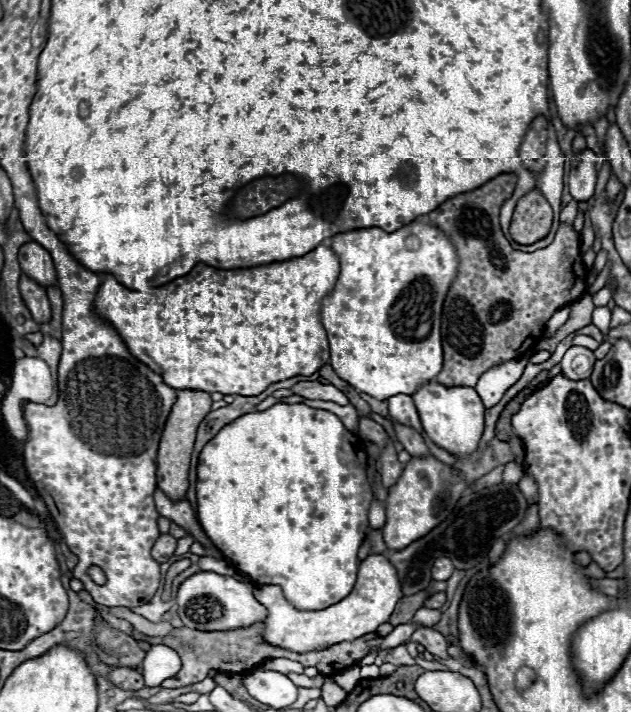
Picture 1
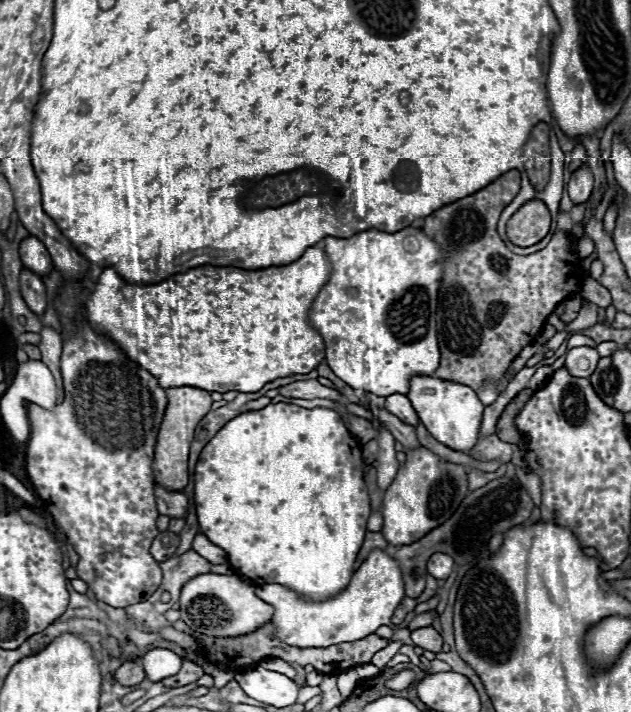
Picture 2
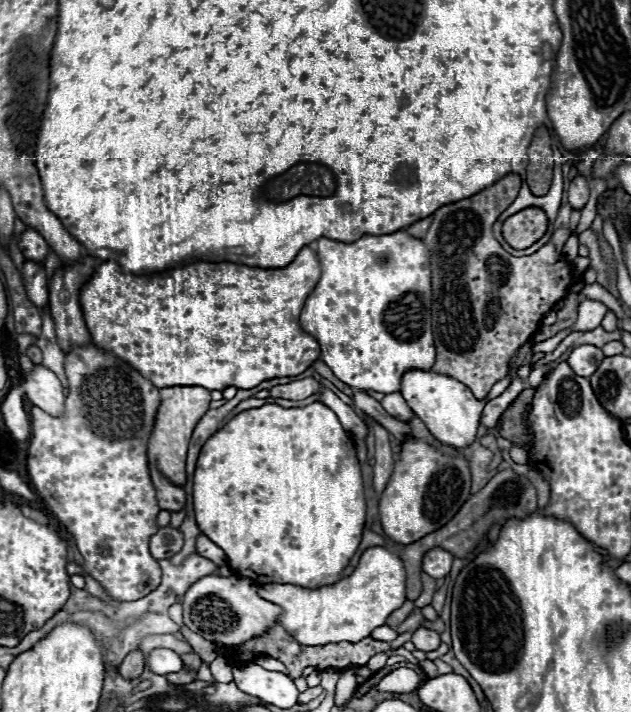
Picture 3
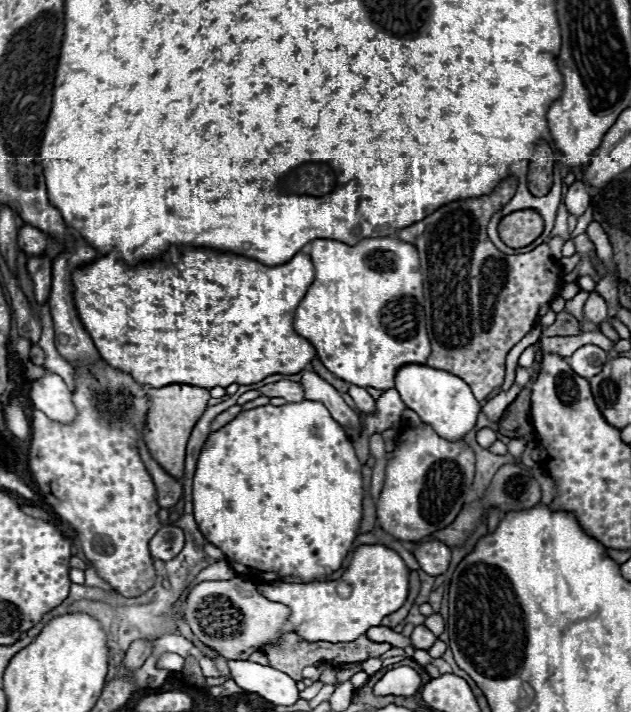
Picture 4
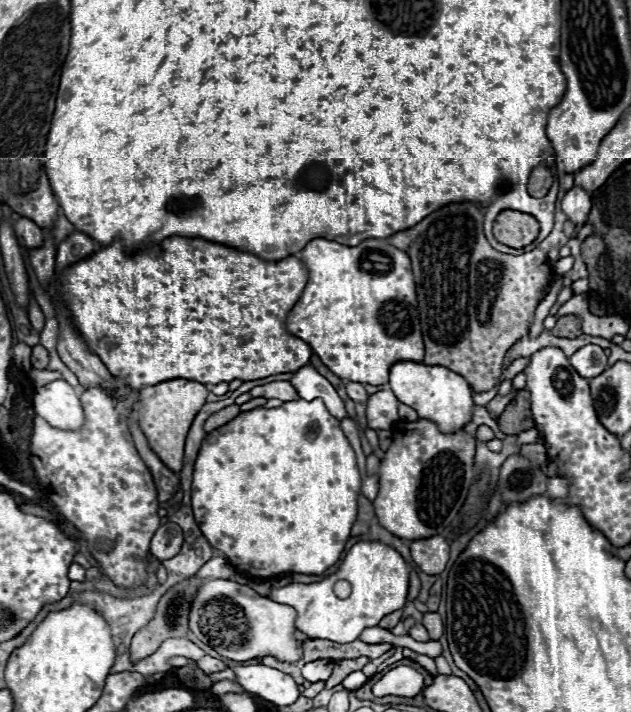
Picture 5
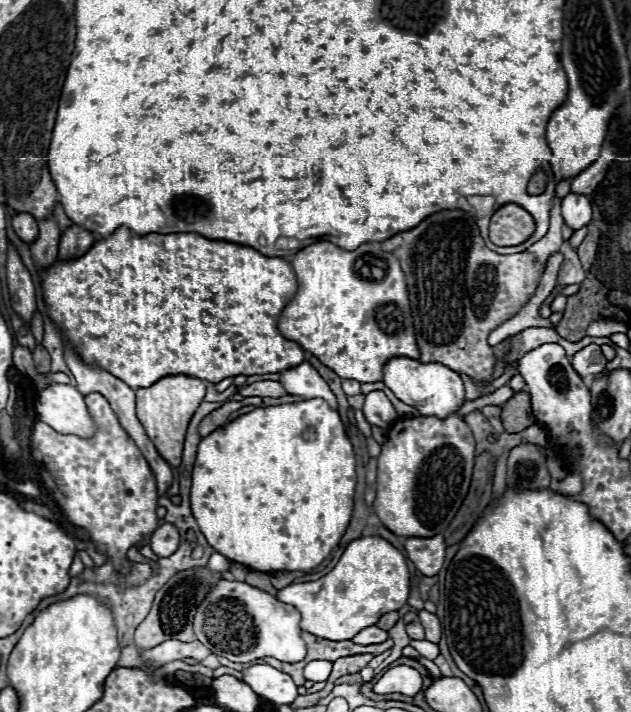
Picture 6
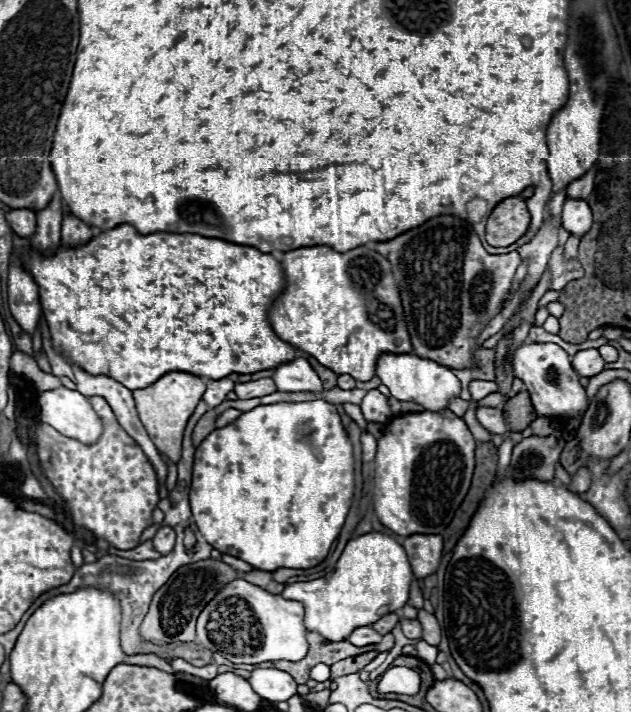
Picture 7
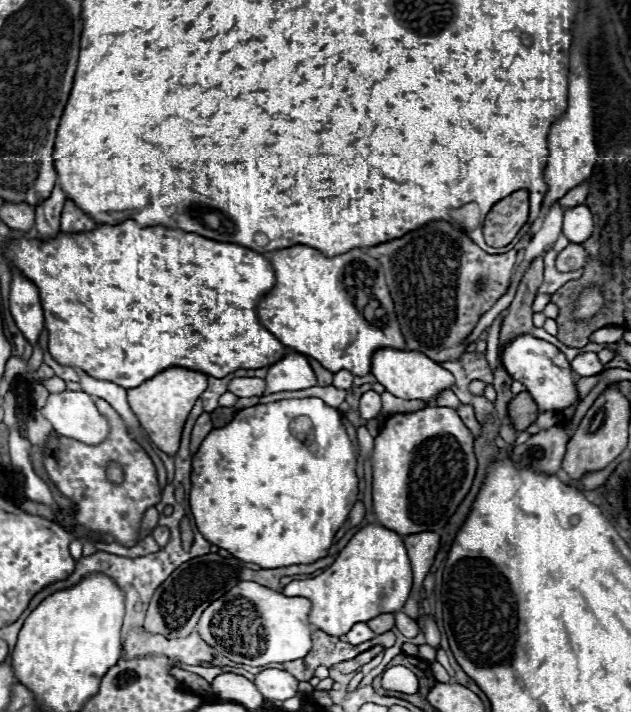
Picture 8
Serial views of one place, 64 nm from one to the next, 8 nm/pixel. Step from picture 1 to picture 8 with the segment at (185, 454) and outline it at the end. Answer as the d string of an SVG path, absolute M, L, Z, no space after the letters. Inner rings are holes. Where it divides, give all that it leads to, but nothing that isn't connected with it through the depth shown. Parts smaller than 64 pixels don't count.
M168 368L156 374L154 378L146 380L144 384L128 390L128 404L132 412L138 416L142 428L148 432L150 440L166 454L174 456L180 446L180 434L182 426L194 406L194 402L200 398L200 394L206 390L206 374L188 370L188 368Z

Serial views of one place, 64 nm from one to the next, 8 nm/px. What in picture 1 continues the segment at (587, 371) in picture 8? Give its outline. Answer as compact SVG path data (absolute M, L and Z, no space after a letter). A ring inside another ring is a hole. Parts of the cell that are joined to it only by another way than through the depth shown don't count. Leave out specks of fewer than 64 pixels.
M572 346L564 358L562 358L562 372L568 378L576 378L576 380L586 380L588 374L592 374L596 356L592 350L582 348L582 346Z

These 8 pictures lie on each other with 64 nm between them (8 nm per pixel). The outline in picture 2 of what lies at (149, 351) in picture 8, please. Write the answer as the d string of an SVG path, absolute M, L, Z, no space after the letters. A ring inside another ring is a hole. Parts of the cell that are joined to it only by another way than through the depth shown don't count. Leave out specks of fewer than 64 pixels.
M308 248L298 260L286 264L286 266L270 266L270 268L258 268L258 270L242 270L242 268L234 268L234 266L196 266L190 268L188 272L182 274L174 274L158 284L130 284L128 280L120 278L116 274L116 270L112 266L104 268L98 282L94 284L94 290L88 294L86 298L86 318L90 322L90 326L94 328L96 334L110 338L120 352L124 352L130 360L134 360L136 364L140 364L144 370L148 370L162 388L180 388L180 386L194 386L194 388L202 388L208 392L258 392L264 384L276 380L276 378L286 378L292 374L308 374L310 370L314 370L320 362L324 362L324 340L322 336L312 328L312 324L308 322L308 312L312 306L312 300L318 296L320 288L328 282L330 276L330 262L324 254L322 248Z

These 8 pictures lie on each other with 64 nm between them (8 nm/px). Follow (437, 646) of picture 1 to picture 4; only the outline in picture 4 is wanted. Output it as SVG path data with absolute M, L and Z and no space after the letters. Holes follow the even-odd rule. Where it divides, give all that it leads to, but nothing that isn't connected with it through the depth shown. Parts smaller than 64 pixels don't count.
M416 626L410 638L412 638L412 642L414 642L418 648L422 648L422 650L428 650L428 648L438 640L426 626Z

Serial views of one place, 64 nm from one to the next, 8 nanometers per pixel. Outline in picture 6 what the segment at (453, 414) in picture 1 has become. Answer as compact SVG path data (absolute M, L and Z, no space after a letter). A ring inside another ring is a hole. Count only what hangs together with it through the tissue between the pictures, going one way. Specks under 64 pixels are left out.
M404 356L390 358L384 368L382 368L382 380L384 384L394 392L398 400L402 400L408 406L418 408L422 416L436 416L436 418L446 418L448 414L456 414L458 406L466 400L464 398L464 384L458 376L458 372L440 366L436 362L420 362Z

